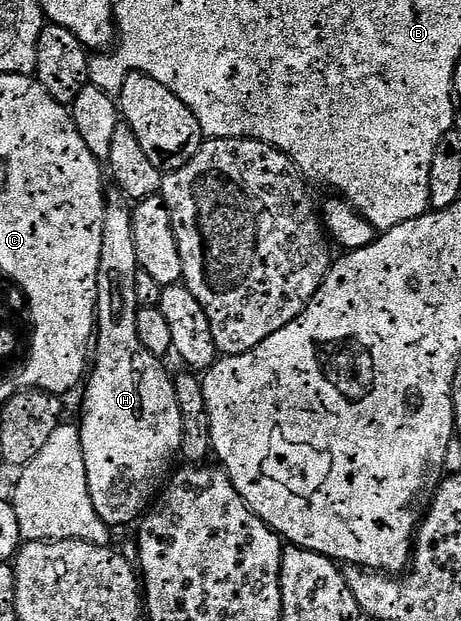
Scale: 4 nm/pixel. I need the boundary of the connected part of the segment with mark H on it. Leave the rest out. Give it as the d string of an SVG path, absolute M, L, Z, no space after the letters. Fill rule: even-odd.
M109 193L104 208L104 231L102 232L102 260L98 268L98 304L96 310L96 331L94 337L94 361L90 366L90 373L86 378L84 390L84 415L78 419L80 439L82 440L82 456L86 456L86 480L90 488L90 500L94 500L94 512L104 523L113 528L124 526L127 522L135 523L153 505L154 499L161 493L169 473L168 461L180 454L180 445L184 442L182 436L182 412L178 412L178 396L174 392L174 378L164 367L165 363L150 352L146 352L146 344L138 340L138 310L142 302L136 299L136 274L138 275L138 248L134 248L134 224L132 223L132 210L126 205L125 199L119 193Z

